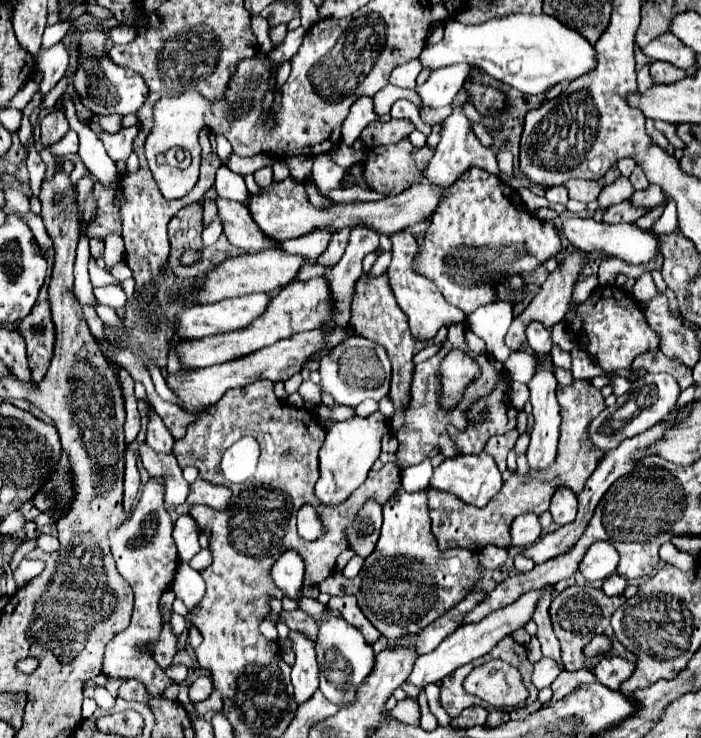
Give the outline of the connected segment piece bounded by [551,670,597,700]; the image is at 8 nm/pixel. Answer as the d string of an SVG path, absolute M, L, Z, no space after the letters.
M563 670L551 684L553 690L553 698L551 700L561 700L563 696L567 696L569 692L573 692L577 686L581 684L591 684L597 682L597 676L589 670L577 670L577 672L567 672Z

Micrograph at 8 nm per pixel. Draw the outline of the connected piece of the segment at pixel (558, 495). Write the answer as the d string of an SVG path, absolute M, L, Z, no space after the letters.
M563 486L557 488L553 498L551 498L551 514L553 514L553 522L557 522L559 526L573 522L575 514L577 514L577 496L571 488Z

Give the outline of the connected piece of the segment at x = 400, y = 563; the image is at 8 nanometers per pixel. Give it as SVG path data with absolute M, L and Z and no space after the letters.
M399 490L397 500L389 500L383 506L383 528L373 554L365 560L361 572L355 578L345 578L335 572L331 578L319 584L321 592L331 596L353 594L367 620L387 640L397 640L405 634L415 634L443 616L449 608L463 600L471 592L471 584L479 578L477 554L463 548L439 550L431 532L431 520L427 512L425 492L407 494Z

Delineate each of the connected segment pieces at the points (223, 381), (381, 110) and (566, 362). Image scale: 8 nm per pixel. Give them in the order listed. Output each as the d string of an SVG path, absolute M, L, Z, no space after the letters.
M345 326L345 328L315 328L315 330L309 330L309 332L293 334L291 338L279 340L279 342L275 342L271 346L265 346L265 348L249 354L249 356L245 354L241 358L233 358L233 360L223 362L223 364L215 364L213 368L191 370L189 374L169 374L165 380L173 388L173 392L181 398L185 408L189 412L197 414L205 406L217 402L229 388L239 388L239 386L245 386L245 384L261 380L261 378L267 378L267 380L273 380L273 382L277 382L277 380L285 382L287 378L297 374L301 370L303 362L307 362L315 352L331 350L331 348L335 348L337 344L345 342L351 336L355 336L353 326Z
M387 84L381 92L377 92L377 94L373 96L377 116L385 116L385 114L389 114L391 104L393 104L397 98L409 98L409 100L411 100L411 102L415 102L415 104L419 104L419 102L421 102L421 96L419 96L414 89L400 88Z
M553 344L553 348L551 348L551 358L553 358L555 366L567 368L567 370L571 368L571 354L565 352L565 350L561 350L557 344Z

